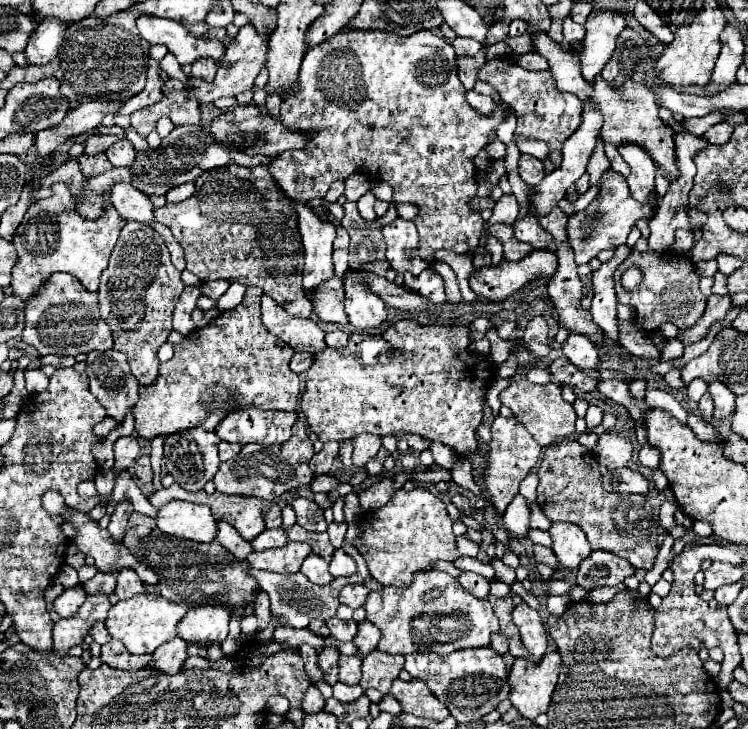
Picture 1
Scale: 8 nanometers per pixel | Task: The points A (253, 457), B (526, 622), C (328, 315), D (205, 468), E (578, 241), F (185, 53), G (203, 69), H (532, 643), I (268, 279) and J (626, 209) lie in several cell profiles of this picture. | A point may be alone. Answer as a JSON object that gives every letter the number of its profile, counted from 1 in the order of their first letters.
{"A":1,"B":2,"C":3,"D":4,"E":5,"F":6,"G":7,"H":2,"I":8,"J":5}

